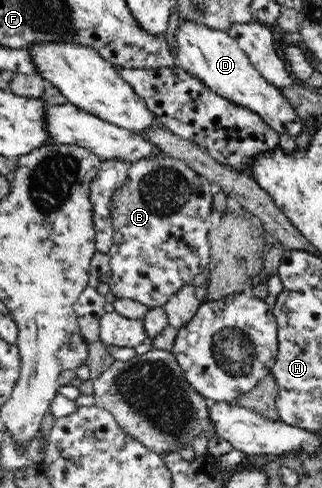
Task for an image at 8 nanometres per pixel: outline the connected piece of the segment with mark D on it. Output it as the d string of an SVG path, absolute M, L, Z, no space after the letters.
M197 21L178 24L176 32L176 66L197 77L213 94L225 98L233 105L251 111L277 134L287 134L295 139L303 132L301 117L287 98L253 66L238 42L225 31L207 28Z

